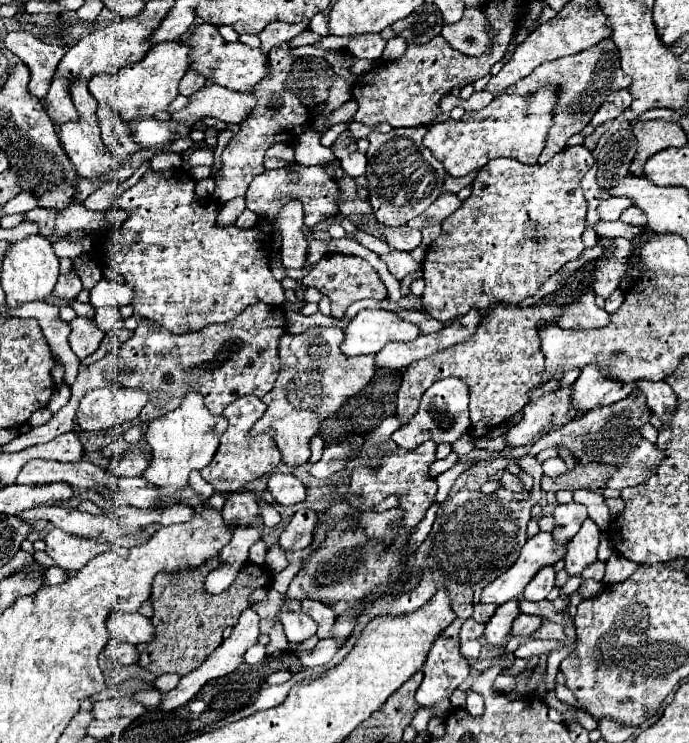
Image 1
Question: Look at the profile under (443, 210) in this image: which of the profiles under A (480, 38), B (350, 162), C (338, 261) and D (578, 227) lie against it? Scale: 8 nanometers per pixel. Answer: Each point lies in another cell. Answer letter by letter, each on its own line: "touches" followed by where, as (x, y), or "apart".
A: apart
B: apart
C: apart
D: touches (452, 212)

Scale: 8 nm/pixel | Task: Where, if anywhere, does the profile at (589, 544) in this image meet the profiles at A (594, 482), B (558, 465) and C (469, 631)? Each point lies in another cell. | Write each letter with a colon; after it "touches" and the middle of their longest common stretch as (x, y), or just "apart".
A: apart
B: apart
C: apart

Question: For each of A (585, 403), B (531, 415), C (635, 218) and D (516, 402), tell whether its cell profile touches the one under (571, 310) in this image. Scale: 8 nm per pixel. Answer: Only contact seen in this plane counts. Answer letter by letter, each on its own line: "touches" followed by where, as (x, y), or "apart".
A: apart
B: apart
C: apart
D: touches (560, 313)

